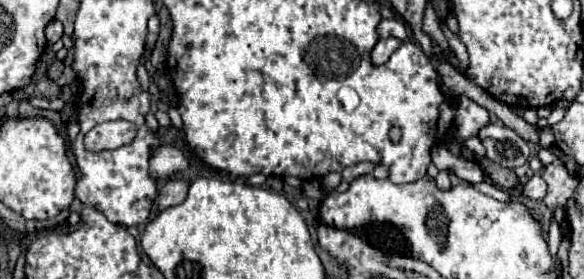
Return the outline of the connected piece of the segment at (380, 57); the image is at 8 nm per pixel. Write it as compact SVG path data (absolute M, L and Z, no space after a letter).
M379 39L379 43L373 47L373 51L371 51L371 61L373 61L373 65L383 65L383 63L387 63L387 59L391 57L391 53L397 49L401 45L401 41L399 39Z

